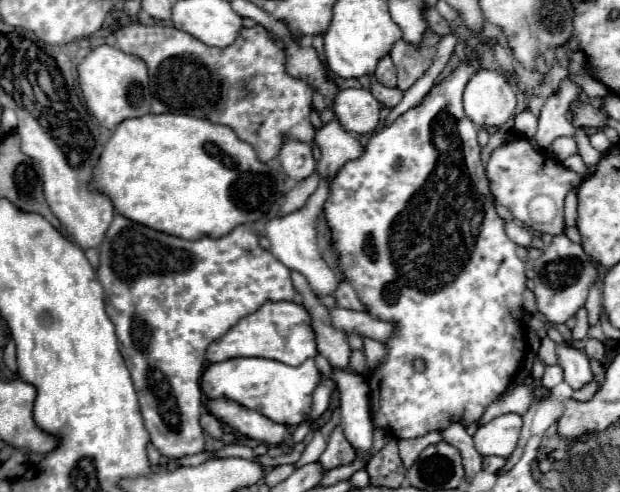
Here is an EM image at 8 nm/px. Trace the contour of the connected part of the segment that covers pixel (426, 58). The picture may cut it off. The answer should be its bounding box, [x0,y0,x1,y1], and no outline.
[391,35,439,91]

